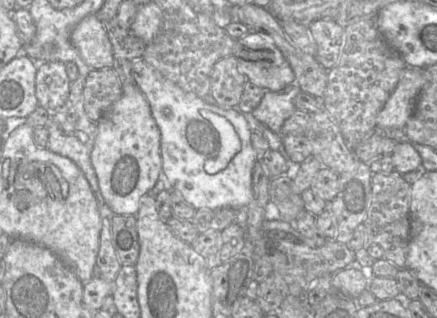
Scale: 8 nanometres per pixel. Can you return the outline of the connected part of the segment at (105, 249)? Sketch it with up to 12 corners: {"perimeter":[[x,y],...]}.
{"perimeter":[[102,217],[95,276],[113,282],[121,268]]}

